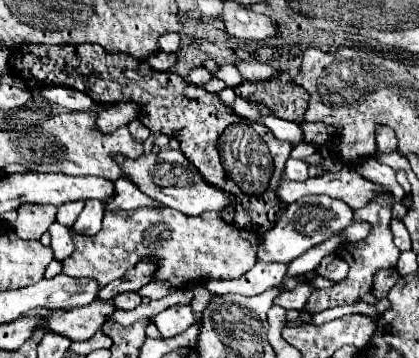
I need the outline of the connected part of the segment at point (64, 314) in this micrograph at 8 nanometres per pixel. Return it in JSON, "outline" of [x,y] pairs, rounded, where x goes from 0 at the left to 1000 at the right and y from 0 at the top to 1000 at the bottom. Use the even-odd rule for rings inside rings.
{"outline":[[[227,838],[198,860],[169,866],[112,866],[112,860],[79,860],[55,883],[98,888],[107,894],[112,916],[155,933],[165,950],[212,950],[241,911],[260,894],[274,855],[265,844]]]}

